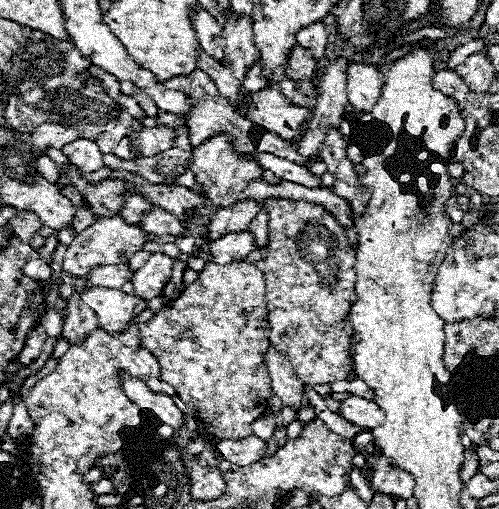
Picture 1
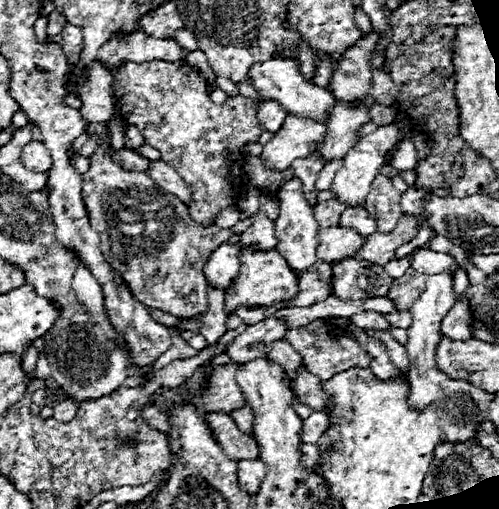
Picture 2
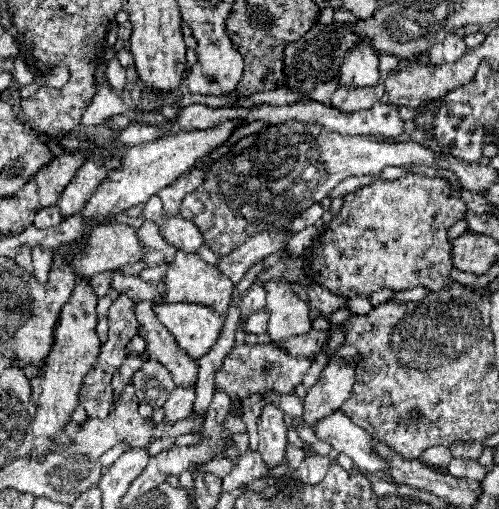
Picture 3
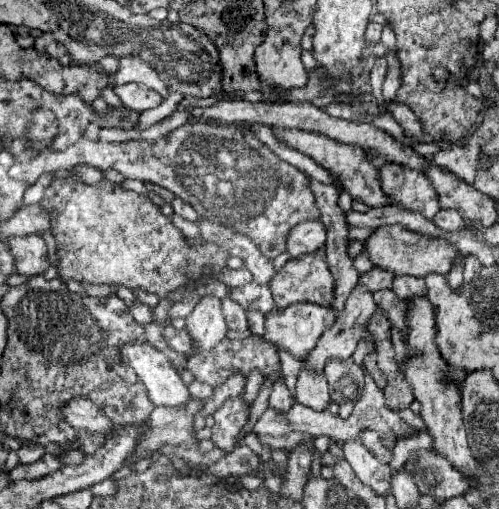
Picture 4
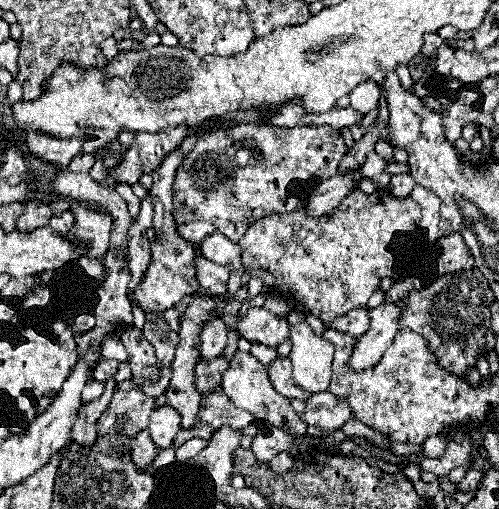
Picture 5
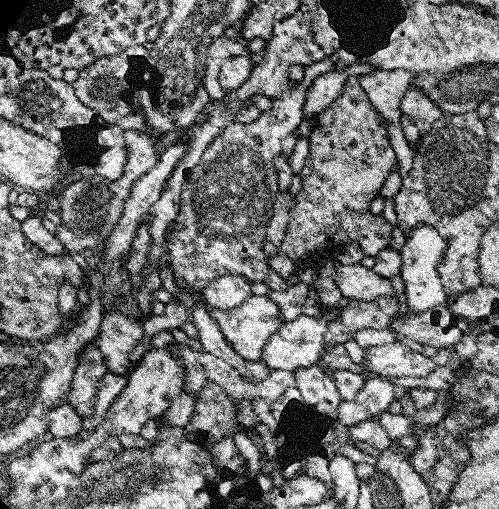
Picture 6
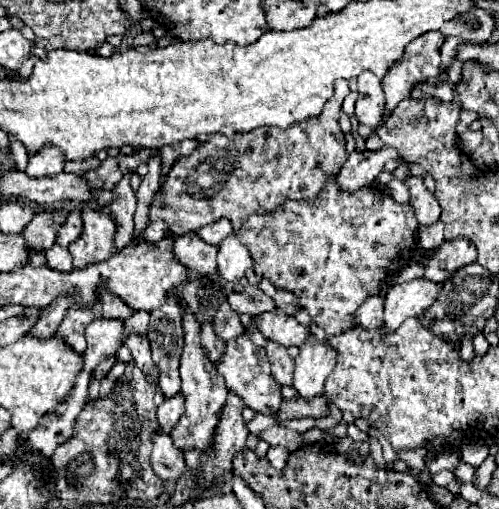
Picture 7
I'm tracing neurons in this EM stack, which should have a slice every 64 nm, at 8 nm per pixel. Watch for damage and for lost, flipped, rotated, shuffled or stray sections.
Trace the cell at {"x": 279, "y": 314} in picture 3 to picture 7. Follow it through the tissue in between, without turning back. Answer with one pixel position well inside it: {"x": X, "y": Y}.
{"x": 314, "y": 365}

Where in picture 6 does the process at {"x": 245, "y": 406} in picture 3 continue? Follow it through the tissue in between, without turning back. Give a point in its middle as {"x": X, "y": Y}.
{"x": 356, "y": 352}

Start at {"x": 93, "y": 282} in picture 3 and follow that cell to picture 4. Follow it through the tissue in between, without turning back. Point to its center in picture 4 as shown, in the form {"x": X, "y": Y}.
{"x": 406, "y": 288}

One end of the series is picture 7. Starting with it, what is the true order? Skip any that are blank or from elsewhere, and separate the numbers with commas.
7, 1, 5, 2, 6, 4, 3

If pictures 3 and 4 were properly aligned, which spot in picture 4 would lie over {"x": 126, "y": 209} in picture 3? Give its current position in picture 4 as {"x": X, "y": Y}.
{"x": 372, "y": 209}

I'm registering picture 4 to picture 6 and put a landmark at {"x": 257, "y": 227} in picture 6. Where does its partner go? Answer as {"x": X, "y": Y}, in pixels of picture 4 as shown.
{"x": 232, "y": 218}

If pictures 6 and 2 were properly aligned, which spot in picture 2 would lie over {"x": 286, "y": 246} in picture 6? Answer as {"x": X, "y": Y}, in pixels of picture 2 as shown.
{"x": 211, "y": 199}

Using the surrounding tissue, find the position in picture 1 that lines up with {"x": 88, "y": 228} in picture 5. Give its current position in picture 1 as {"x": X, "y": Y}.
{"x": 286, "y": 114}

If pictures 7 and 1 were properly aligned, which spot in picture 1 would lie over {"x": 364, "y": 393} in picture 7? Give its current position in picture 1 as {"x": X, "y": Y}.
{"x": 86, "y": 366}

